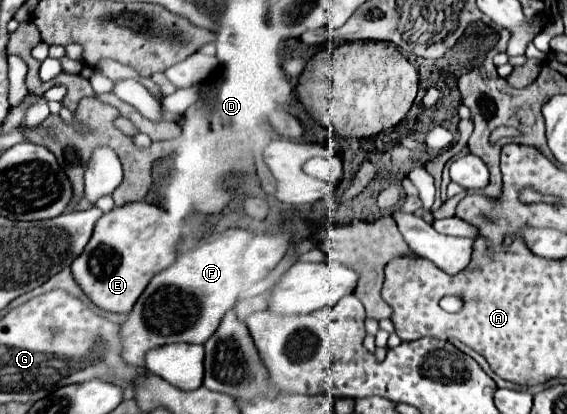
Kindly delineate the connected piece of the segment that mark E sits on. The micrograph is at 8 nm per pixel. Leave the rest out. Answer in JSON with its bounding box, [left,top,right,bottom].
[71,201,185,313]

